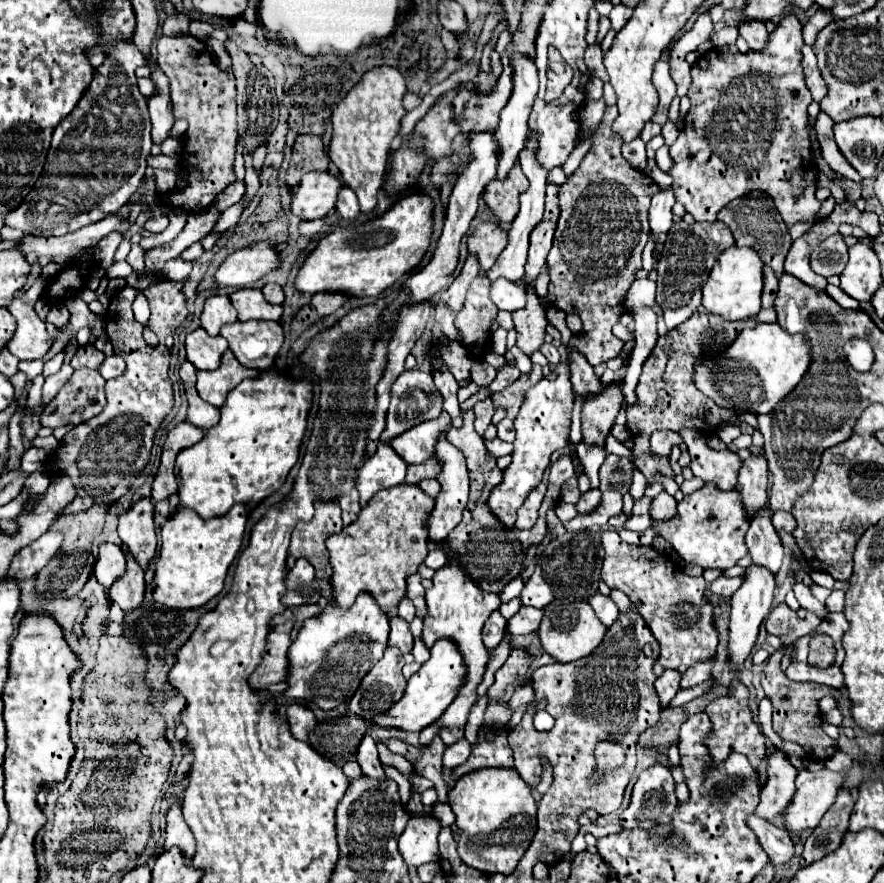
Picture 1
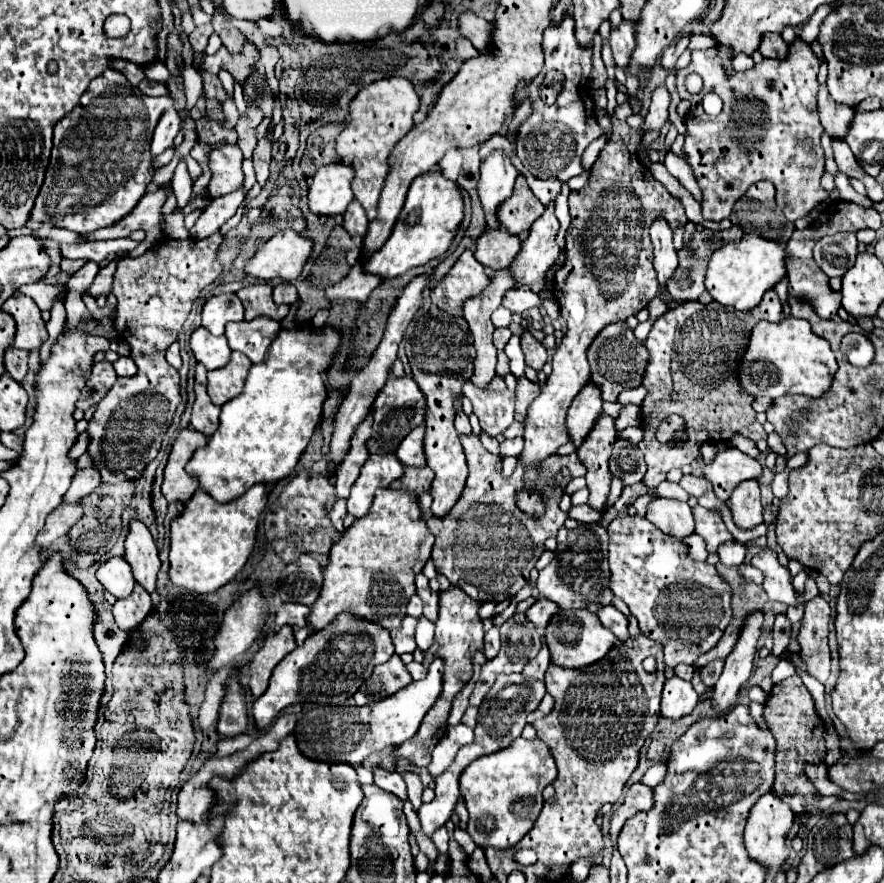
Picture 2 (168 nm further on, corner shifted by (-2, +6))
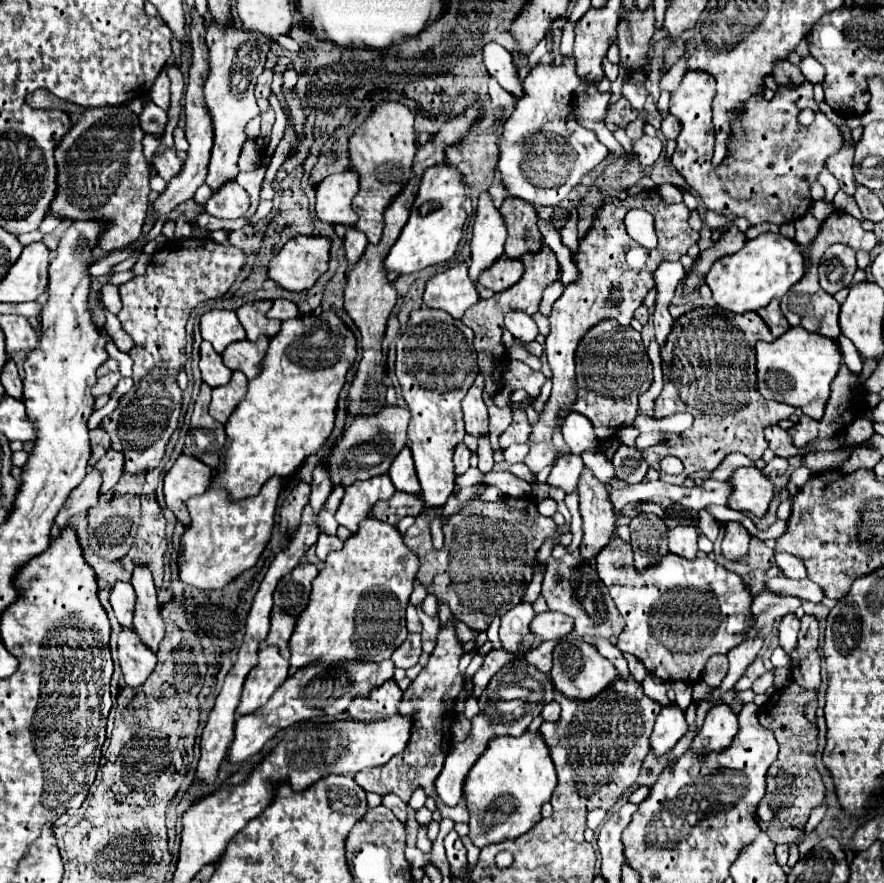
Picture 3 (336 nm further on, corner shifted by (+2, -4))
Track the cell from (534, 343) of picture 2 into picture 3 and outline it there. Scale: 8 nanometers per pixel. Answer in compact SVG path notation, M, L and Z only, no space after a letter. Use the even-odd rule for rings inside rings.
M510 361L506 373L504 373L504 385L510 391L516 389L524 389L528 393L530 399L536 399L540 395L540 389L544 385L546 377L542 373L532 371L528 365L524 365L522 361Z

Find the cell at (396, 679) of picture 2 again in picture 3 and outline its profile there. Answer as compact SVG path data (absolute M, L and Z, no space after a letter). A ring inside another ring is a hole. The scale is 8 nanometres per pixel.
M392 679L378 689L372 689L366 697L360 697L354 703L350 703L348 713L356 721L374 721L374 717L386 719L390 715L396 715L400 699L402 699L402 691Z

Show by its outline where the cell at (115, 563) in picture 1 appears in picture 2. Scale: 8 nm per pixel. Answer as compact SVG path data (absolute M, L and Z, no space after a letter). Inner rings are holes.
M124 557L106 559L96 571L96 577L114 597L128 597L132 593L134 575Z

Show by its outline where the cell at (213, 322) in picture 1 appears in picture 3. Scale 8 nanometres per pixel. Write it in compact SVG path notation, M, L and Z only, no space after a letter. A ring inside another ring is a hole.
M212 309L200 319L202 339L210 341L216 353L224 353L224 349L234 341L244 341L246 333L234 311L218 311Z

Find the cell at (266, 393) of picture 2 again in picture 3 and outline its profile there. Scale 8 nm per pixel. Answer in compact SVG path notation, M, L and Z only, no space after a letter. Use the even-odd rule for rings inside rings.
M322 311L320 317L304 315L284 321L280 333L270 339L262 373L248 381L246 397L240 401L238 409L230 415L230 421L226 423L226 435L230 445L212 481L212 489L226 489L230 497L238 501L244 497L258 495L262 485L274 475L292 475L304 463L306 457L316 453L328 441L334 429L338 393L346 383L346 373L352 367L354 359L356 337L334 311Z

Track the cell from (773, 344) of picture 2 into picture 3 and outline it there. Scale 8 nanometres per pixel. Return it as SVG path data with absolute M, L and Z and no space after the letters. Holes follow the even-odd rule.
M792 327L772 343L760 341L756 345L756 351L760 393L766 399L794 405L812 419L820 419L830 399L830 383L834 381L842 365L842 353L838 349L838 343L818 333L810 333L802 327Z

